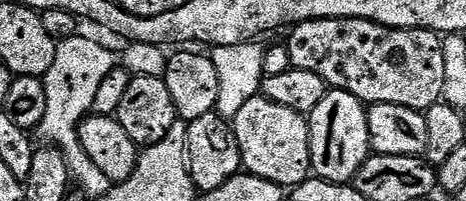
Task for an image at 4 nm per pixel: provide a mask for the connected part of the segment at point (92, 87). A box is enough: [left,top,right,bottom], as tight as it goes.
[36,37,119,140]

